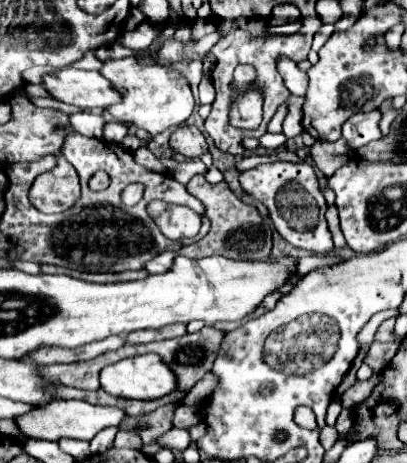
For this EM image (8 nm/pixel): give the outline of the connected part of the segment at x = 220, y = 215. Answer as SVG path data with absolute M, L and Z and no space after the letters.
M195 175L187 183L187 191L197 197L205 205L205 215L211 221L211 231L197 243L183 247L179 251L185 257L191 259L201 259L209 255L223 255L227 259L241 259L241 261L265 261L271 255L273 247L273 237L271 237L271 227L263 221L259 211L253 205L247 205L235 197L235 193L229 189L227 181L221 183L207 183L203 175Z

